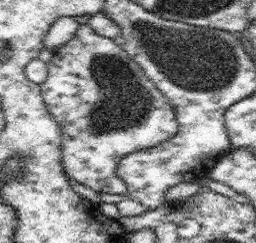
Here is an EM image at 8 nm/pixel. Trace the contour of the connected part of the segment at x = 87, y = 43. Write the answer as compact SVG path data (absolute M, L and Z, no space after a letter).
M87 24L79 25L75 37L53 53L47 68L48 76L39 87L47 110L60 126L61 162L65 174L98 193L125 195L125 181L117 174L118 162L129 154L161 145L178 133L171 101L150 82L120 42L97 35Z

